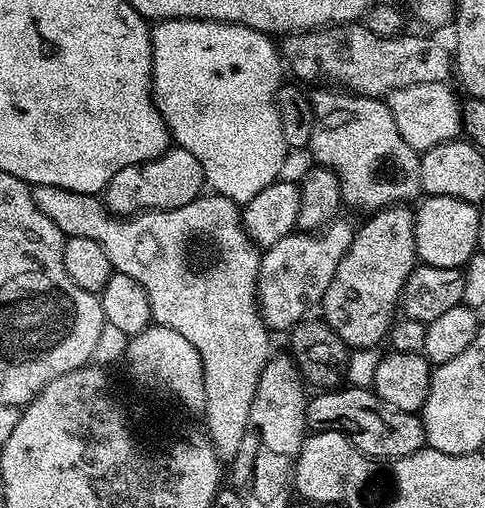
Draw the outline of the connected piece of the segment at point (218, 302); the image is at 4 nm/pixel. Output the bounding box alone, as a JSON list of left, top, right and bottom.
[32,184,271,463]

